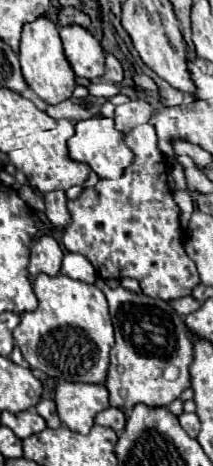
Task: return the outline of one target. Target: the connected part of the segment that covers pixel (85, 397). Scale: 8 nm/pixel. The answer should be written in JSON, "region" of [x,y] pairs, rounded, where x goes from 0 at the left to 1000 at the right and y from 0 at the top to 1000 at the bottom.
{"region":[[[277,818],[258,830],[258,865],[277,899],[362,929],[418,929],[446,891],[512,873],[512,839],[493,826]]]}

